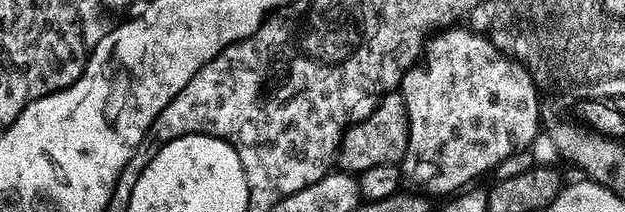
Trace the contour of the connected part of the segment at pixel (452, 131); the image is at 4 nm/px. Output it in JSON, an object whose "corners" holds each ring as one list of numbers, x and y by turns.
{"corners":[[450,27,433,36,422,54,422,63,409,69,400,81,398,92,405,99,409,117,409,143,402,162,402,177,407,184,408,181,412,184,409,186,424,195,459,194,475,182,472,181,475,177,490,172,516,148,526,148,542,133,541,94,532,76,524,70,524,66,517,65,513,58,498,51,485,34,473,32,468,27]]}

